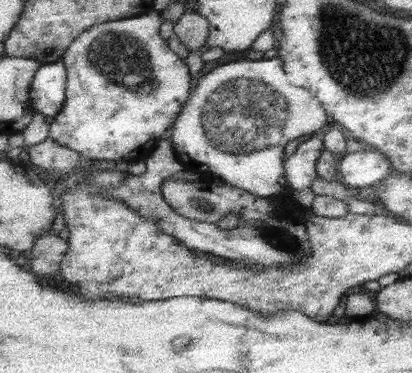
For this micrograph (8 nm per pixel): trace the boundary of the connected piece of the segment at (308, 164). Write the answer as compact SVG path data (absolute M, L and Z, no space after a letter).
M309 137L300 142L294 154L285 163L289 185L295 191L293 197L298 205L306 209L311 209L317 198L316 193L312 191L312 185L319 176L317 165L324 150L324 140Z

